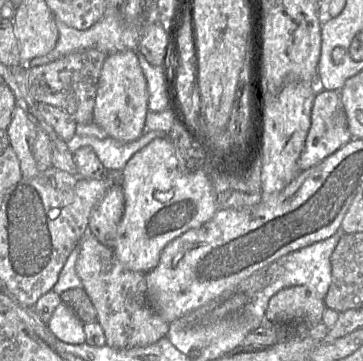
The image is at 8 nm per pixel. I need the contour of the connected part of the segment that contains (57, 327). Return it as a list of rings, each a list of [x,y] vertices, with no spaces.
[[[62,302],[56,307],[46,325],[50,332],[62,342],[83,344],[86,340],[84,323]]]

